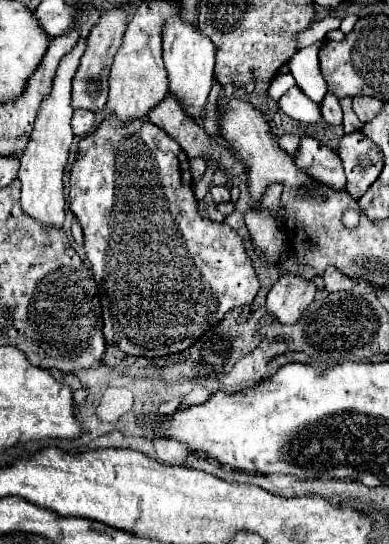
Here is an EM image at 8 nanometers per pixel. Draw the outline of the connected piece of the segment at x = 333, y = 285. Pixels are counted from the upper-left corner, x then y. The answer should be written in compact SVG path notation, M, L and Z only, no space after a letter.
M328 268L328 270L322 274L322 278L324 278L324 292L328 292L328 294L352 290L352 286L356 284L356 282L352 282L350 278L342 276L336 268Z

